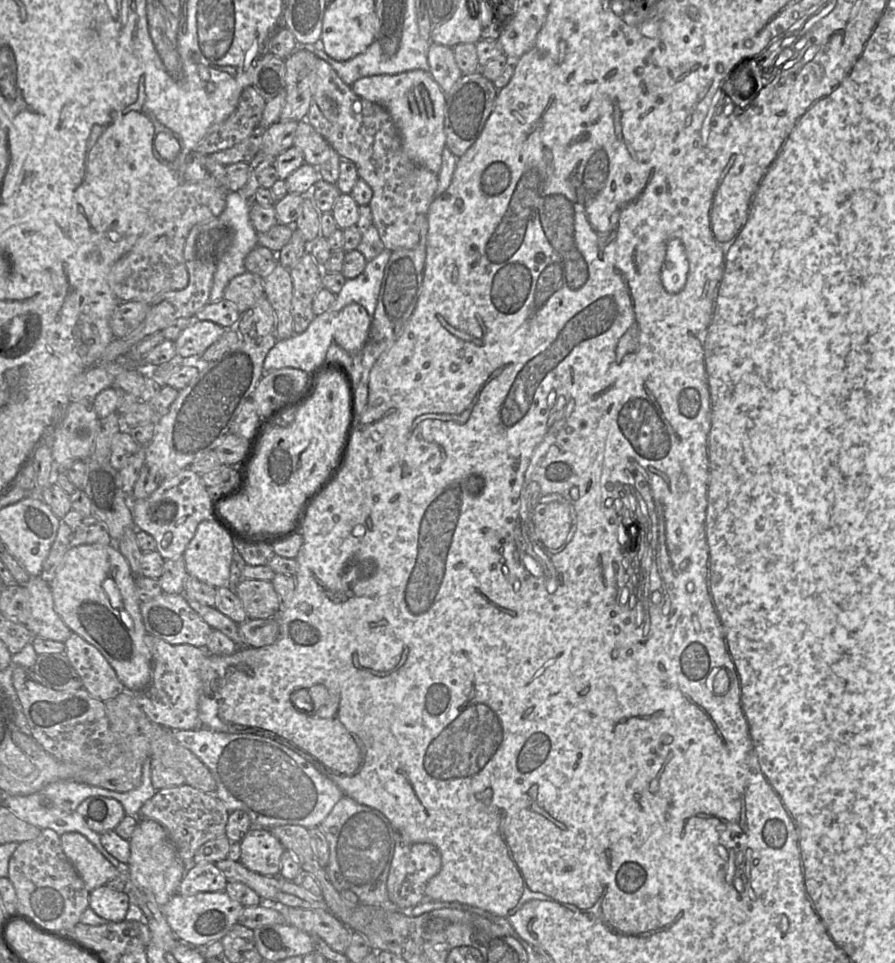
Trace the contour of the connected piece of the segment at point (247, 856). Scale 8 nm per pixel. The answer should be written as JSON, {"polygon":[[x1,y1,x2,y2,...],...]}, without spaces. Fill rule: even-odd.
{"polygon":[[250,830,239,842,239,862,264,876,280,876,281,858,286,851,268,830]]}

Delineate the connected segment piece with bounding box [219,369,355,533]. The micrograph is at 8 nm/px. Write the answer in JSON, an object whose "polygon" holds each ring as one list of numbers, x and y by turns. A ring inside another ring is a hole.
{"polygon":[[338,369,323,373,313,397,299,407,293,421,286,426,279,424,264,435,250,467,245,493,221,503,222,515,244,532,288,529,309,495,329,479,354,416,355,389,349,373]]}

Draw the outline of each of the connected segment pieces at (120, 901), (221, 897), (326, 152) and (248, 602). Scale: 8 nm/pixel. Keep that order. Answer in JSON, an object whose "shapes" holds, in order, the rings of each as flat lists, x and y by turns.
{"shapes":[[[107,886,98,887,89,893,89,908,97,915,111,922,122,922,126,918,130,898]],[[200,892,194,895,175,894,161,906,162,913,179,939,192,947,221,940,238,923,243,906,223,892]],[[306,120,299,122,293,146,300,149,304,162,319,167,330,156,330,145]],[[242,579,235,587,248,619,276,617,282,601,270,581]]]}

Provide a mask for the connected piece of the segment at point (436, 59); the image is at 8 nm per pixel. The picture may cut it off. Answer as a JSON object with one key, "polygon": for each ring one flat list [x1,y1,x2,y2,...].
{"polygon":[[430,43,427,53,429,74,444,94,462,77,451,47]]}

